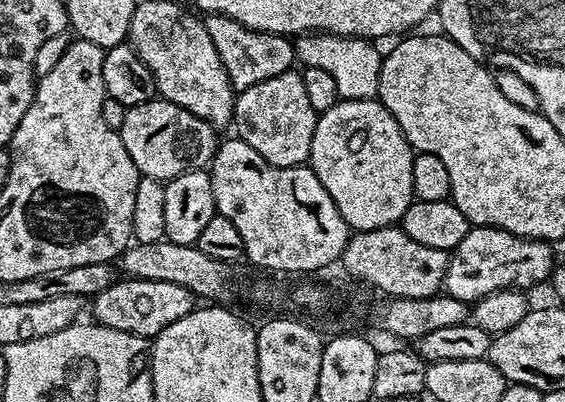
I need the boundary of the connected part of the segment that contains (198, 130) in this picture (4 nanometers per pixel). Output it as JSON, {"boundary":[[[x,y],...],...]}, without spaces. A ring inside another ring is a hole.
{"boundary":[[[161,98],[127,108],[120,135],[139,173],[163,182],[197,168],[205,169],[220,143],[219,133],[204,118],[196,118],[196,114]]]}

